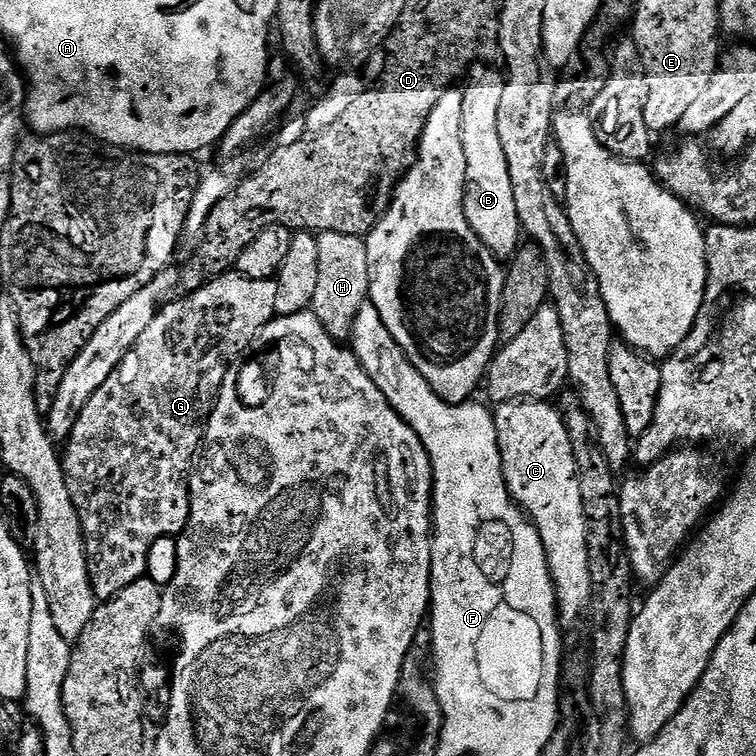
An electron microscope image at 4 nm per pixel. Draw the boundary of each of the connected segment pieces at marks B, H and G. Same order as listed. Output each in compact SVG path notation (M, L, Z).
M487 63L472 65L466 76L468 101L462 105L462 150L466 150L464 213L474 234L478 234L480 241L498 258L515 256L522 244L518 206L514 202L514 186L510 184L510 166L506 164L502 138L498 136L498 112L502 107L505 79L503 71L495 72Z
M324 232L318 237L318 290L314 292L310 311L322 322L337 342L352 336L356 319L364 304L369 303L369 262L367 241L360 236Z
M238 271L224 273L223 276L213 276L208 283L203 284L197 292L181 295L181 300L173 299L165 303L160 312L157 313L154 322L144 331L143 336L138 338L138 342L124 356L124 361L98 386L98 390L86 402L78 422L74 426L72 435L66 441L62 456L66 461L64 473L66 474L66 486L72 495L74 506L80 512L80 521L84 531L84 545L88 551L88 573L92 579L92 589L97 601L103 602L113 600L119 592L126 590L134 582L145 579L148 571L148 555L158 542L158 538L170 536L179 537L188 524L188 515L192 513L192 494L190 491L190 473L198 459L200 445L204 442L204 430L216 400L220 396L221 389L224 388L228 379L228 370L233 367L234 362L239 361L244 355L243 352L256 340L259 332L263 333L267 329L268 323L275 320L276 303L278 302L278 283L275 279L259 280L258 278L246 278Z

